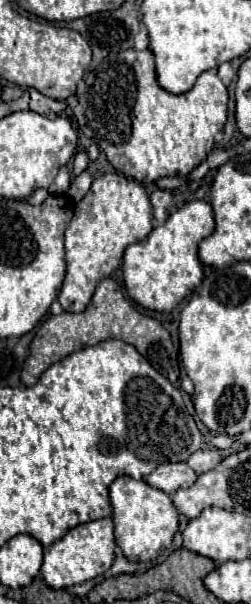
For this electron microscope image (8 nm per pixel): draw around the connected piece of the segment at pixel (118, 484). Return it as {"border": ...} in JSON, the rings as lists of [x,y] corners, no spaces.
{"border":[[[124,475],[110,485],[110,505],[114,511],[114,537],[126,559],[136,557],[138,561],[154,561],[172,545],[172,537],[178,531],[178,513],[168,493],[150,487],[146,481]]]}

